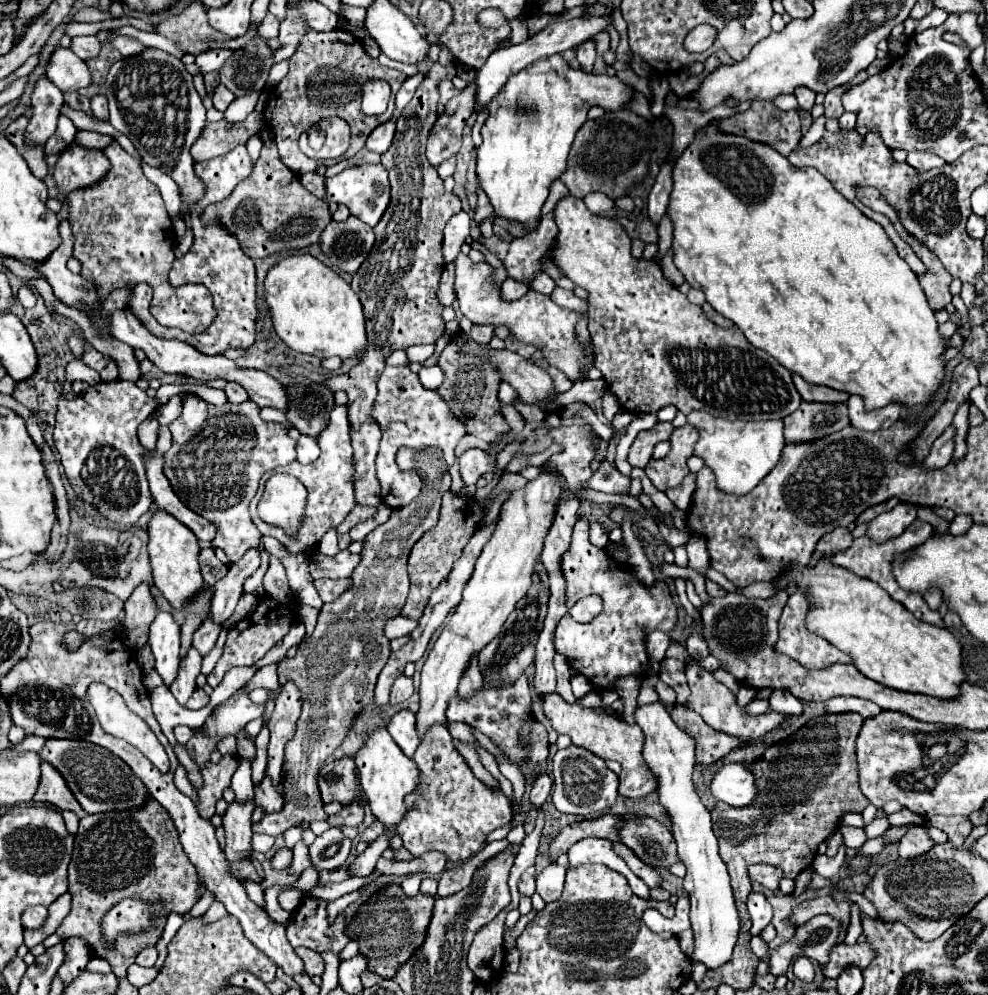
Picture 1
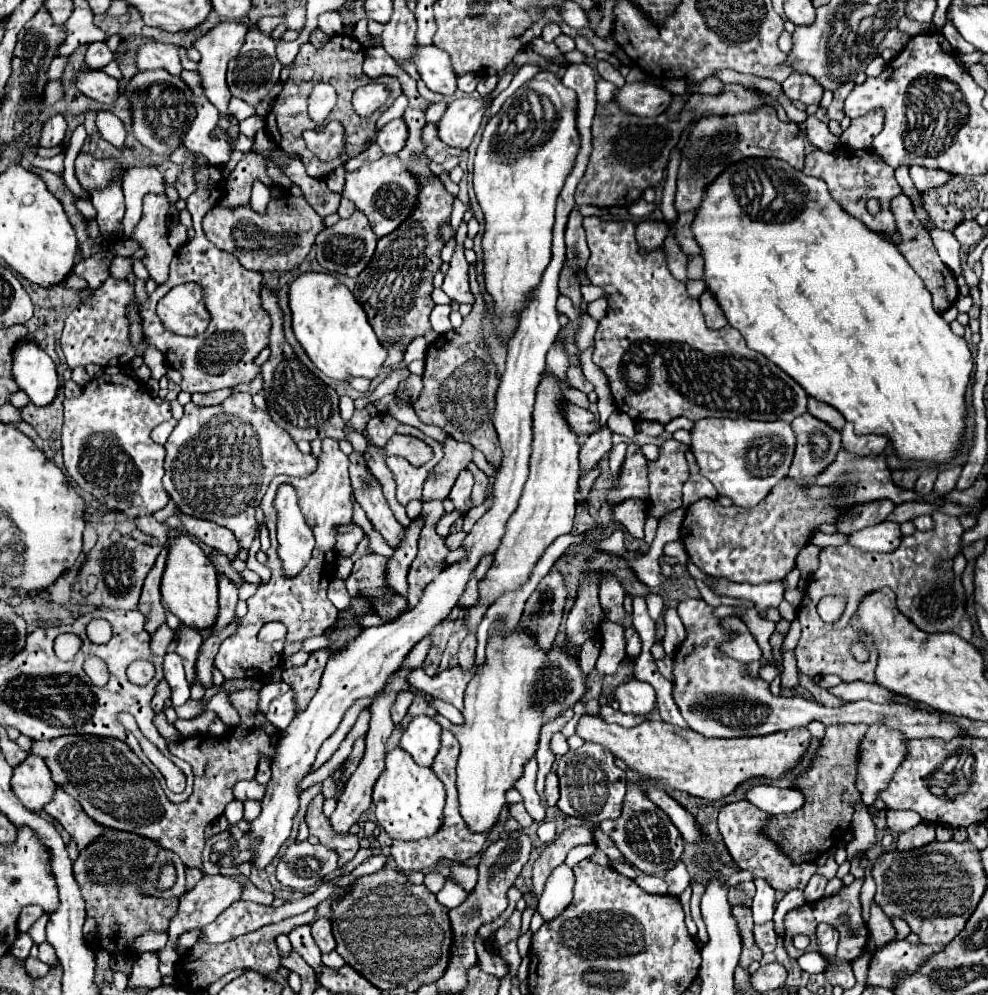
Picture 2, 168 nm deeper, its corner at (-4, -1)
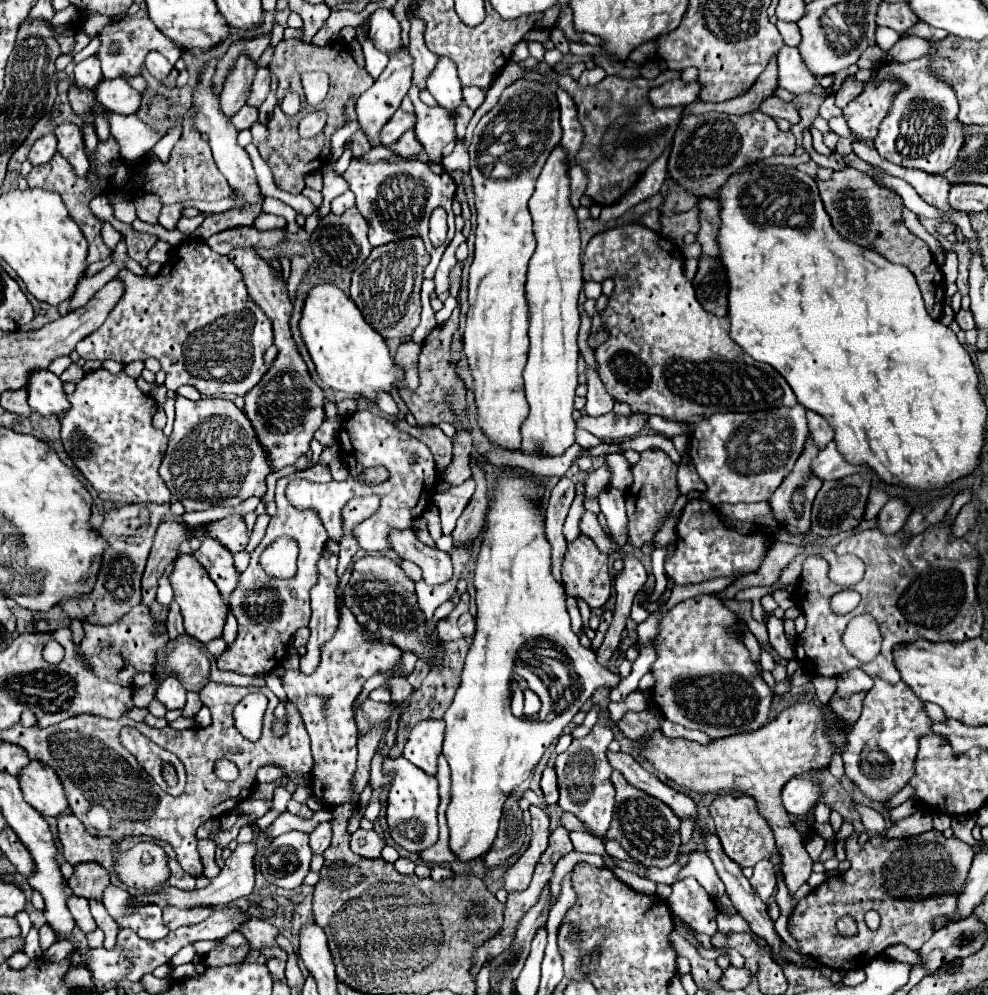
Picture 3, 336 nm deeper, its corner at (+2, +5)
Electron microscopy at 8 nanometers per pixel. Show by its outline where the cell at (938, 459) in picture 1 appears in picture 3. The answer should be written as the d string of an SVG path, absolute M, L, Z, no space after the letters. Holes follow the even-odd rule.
M893 498L881 508L877 516L877 528L883 534L895 534L906 524L909 514L911 514L911 508L903 500Z

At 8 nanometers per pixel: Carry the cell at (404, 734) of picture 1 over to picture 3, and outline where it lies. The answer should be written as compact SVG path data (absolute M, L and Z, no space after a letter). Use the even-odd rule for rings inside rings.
M423 720L411 730L403 756L411 764L419 766L423 772L435 776L443 738L445 738L445 722L443 720Z

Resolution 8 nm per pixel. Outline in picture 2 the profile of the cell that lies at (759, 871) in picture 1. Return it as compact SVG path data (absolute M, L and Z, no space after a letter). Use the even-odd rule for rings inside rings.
M739 800L739 802L731 802L725 804L719 812L719 832L723 834L723 842L733 858L733 862L741 868L741 870L749 870L755 878L765 878L777 892L787 892L791 888L805 888L805 884L809 882L809 878L815 874L817 864L791 864L789 858L785 858L785 854L781 854L781 850L777 850L777 846L773 846L773 842L769 842L763 834L761 834L761 820L767 820L769 816L763 810L757 810L753 806L749 806L749 802Z

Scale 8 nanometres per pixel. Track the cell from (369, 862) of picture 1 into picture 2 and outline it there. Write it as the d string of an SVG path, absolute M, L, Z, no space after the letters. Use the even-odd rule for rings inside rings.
M323 882L323 884L319 884L319 888L317 888L315 892L305 894L301 900L285 902L285 904L283 904L283 906L279 906L279 908L263 906L263 904L255 904L255 902L245 902L245 900L237 900L237 902L233 902L233 906L229 906L227 910L223 910L223 914L219 914L219 918L215 918L211 924L207 924L207 926L203 928L201 938L203 938L203 940L207 940L207 942L213 942L213 944L227 942L227 940L237 938L237 936L241 936L241 934L245 934L245 932L257 930L257 928L261 928L261 926L265 926L265 924L279 922L279 920L283 920L283 918L287 918L287 916L293 916L293 914L301 914L301 912L309 910L311 906L317 906L317 904L319 904L319 902L323 902L325 898L335 896L339 890L341 890L341 888L339 888L335 882L327 882L327 884Z

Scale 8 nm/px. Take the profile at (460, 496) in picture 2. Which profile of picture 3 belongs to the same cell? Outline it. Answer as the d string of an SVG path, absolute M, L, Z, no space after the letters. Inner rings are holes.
M469 478L459 486L449 488L447 492L437 492L435 494L435 506L439 508L441 514L441 530L443 534L451 534L455 528L457 518L461 516L461 512L465 510L465 506L469 504L471 496L475 490L475 480Z

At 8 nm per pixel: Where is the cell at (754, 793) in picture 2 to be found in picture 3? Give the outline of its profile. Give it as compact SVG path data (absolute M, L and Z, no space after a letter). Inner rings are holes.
M791 778L785 786L783 786L783 804L785 804L785 810L797 818L805 818L821 800L821 794L823 790L807 780L807 778Z

